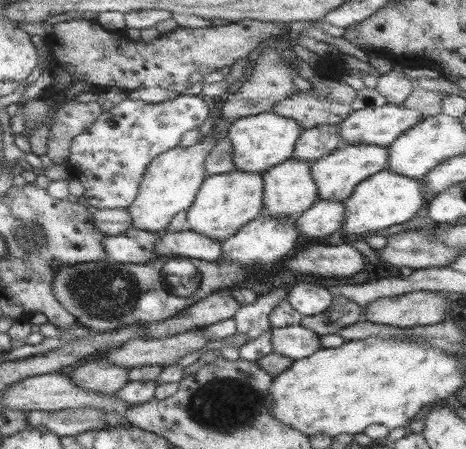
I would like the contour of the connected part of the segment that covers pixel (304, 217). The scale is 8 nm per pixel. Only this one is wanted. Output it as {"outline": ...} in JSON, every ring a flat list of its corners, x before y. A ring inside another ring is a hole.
{"outline":[[318,201,307,212,295,218,300,242,311,237,325,237,341,229,345,220,345,205,342,201]]}

